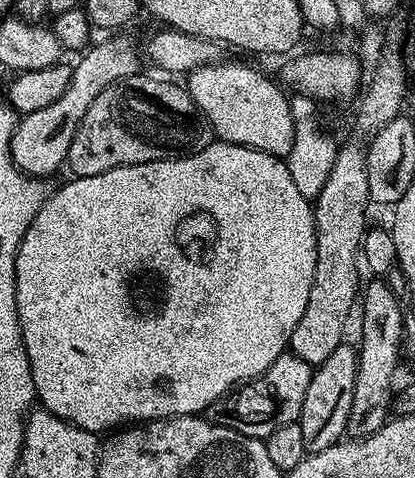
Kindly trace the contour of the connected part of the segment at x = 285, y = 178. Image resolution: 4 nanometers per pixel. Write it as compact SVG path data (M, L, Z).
M213 141L209 147L202 149L197 155L184 155L180 159L159 159L158 161L135 163L125 167L115 167L106 173L82 175L69 178L69 180L69 183L62 184L57 191L53 190L49 194L48 200L42 205L42 209L38 209L30 229L26 229L26 233L22 237L20 248L16 254L16 312L20 322L20 332L24 338L24 348L30 361L30 373L34 377L36 399L43 410L49 411L51 415L62 417L75 427L97 433L108 433L121 425L135 425L150 419L173 419L175 415L200 415L211 403L218 401L218 397L222 397L233 387L258 377L263 371L270 369L270 365L274 365L274 361L279 355L285 354L288 339L294 333L294 325L298 325L298 321L302 321L302 313L306 313L306 301L310 301L310 285L314 281L314 265L316 264L316 222L312 216L313 204L308 197L298 191L293 178L290 177L290 169L281 156L271 155L253 147Z

